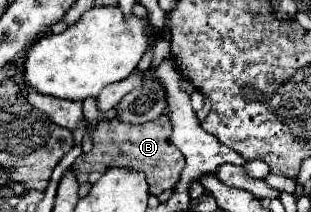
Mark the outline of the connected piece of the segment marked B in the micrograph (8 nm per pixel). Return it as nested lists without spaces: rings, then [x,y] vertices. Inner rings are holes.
[[[160,115],[156,121],[144,123],[144,125],[126,125],[120,123],[118,119],[112,121],[100,121],[94,131],[92,131],[92,141],[94,147],[90,153],[82,153],[76,161],[74,161],[74,169],[78,171],[104,171],[108,167],[130,167],[136,171],[146,173],[146,181],[150,185],[150,193],[152,195],[160,195],[166,189],[172,189],[178,179],[180,179],[180,171],[182,171],[182,163],[186,159],[182,159],[182,153],[172,145],[170,141],[172,135],[172,127],[166,115]]]

